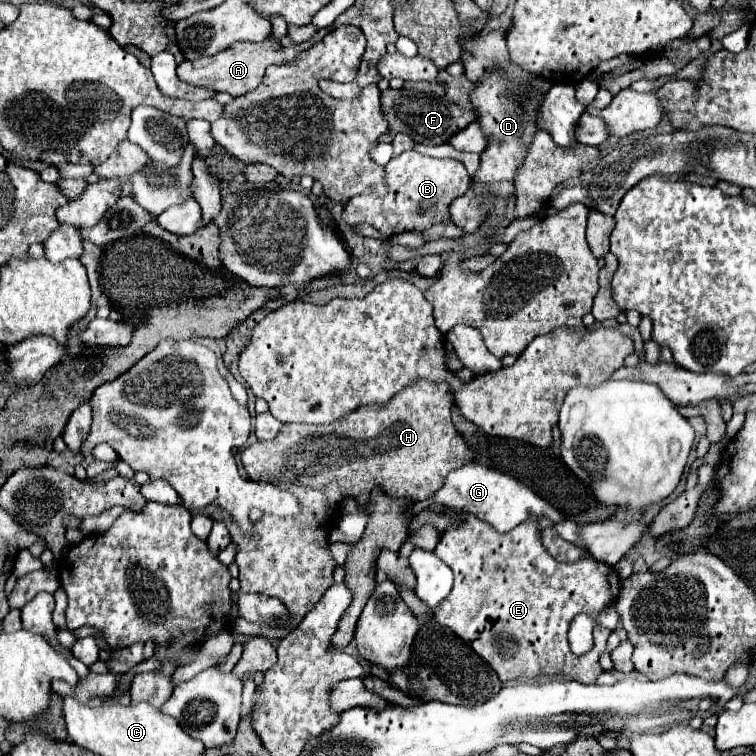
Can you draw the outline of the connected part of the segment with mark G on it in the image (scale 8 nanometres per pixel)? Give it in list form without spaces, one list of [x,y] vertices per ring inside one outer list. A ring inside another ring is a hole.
[[[465,463],[461,469],[449,473],[445,485],[441,487],[441,491],[437,491],[437,495],[433,495],[431,499],[415,503],[405,514],[412,517],[432,504],[445,505],[445,507],[453,507],[457,511],[473,513],[475,517],[489,523],[491,527],[495,527],[501,533],[511,531],[513,527],[517,527],[519,523],[531,519],[531,517],[537,517],[537,519],[547,517],[553,523],[559,523],[563,519],[561,513],[553,505],[543,501],[529,487],[525,487],[523,483],[513,479],[511,475],[499,473],[499,471],[489,469],[485,465],[479,465],[479,463]]]

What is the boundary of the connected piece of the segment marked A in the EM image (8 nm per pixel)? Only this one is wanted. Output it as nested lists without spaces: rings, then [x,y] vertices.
[[[331,27],[319,29],[309,41],[299,43],[299,45],[289,45],[289,47],[283,47],[275,39],[267,39],[267,41],[261,41],[261,43],[235,43],[233,47],[227,47],[225,51],[219,51],[213,57],[201,57],[201,59],[195,59],[195,61],[183,61],[177,67],[177,75],[187,83],[195,83],[195,85],[201,85],[201,87],[211,87],[215,91],[227,91],[233,97],[239,97],[239,95],[249,93],[249,91],[259,87],[259,83],[263,81],[265,69],[269,65],[273,65],[273,63],[289,63],[301,51],[305,51],[313,43],[321,41],[329,31],[331,31]]]

